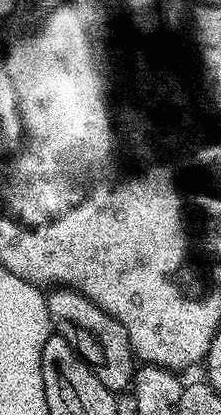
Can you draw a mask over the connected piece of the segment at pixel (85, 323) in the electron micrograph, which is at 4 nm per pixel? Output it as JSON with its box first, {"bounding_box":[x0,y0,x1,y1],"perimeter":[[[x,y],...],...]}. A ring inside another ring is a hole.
{"bounding_box":[46,288,136,395],"perimeter":[[[51,288],[46,302],[53,332],[63,337],[88,362],[92,375],[96,375],[96,379],[100,379],[100,383],[115,395],[129,390],[134,383],[136,358],[128,331],[124,331],[124,323],[112,319],[108,311],[74,289]]]}

